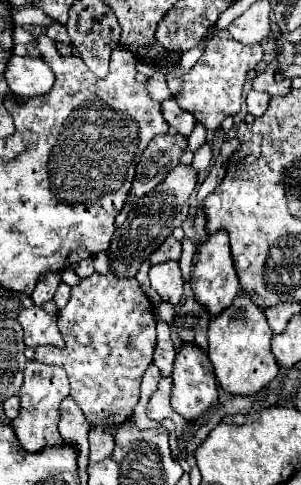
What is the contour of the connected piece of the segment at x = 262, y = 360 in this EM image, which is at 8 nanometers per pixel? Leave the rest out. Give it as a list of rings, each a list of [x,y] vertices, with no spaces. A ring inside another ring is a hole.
[[[239,292],[237,300],[221,316],[213,316],[209,322],[209,360],[215,368],[215,378],[225,392],[231,394],[257,394],[263,386],[267,386],[277,374],[279,364],[271,352],[271,328],[265,320],[263,308],[257,308],[251,302],[247,292]]]

